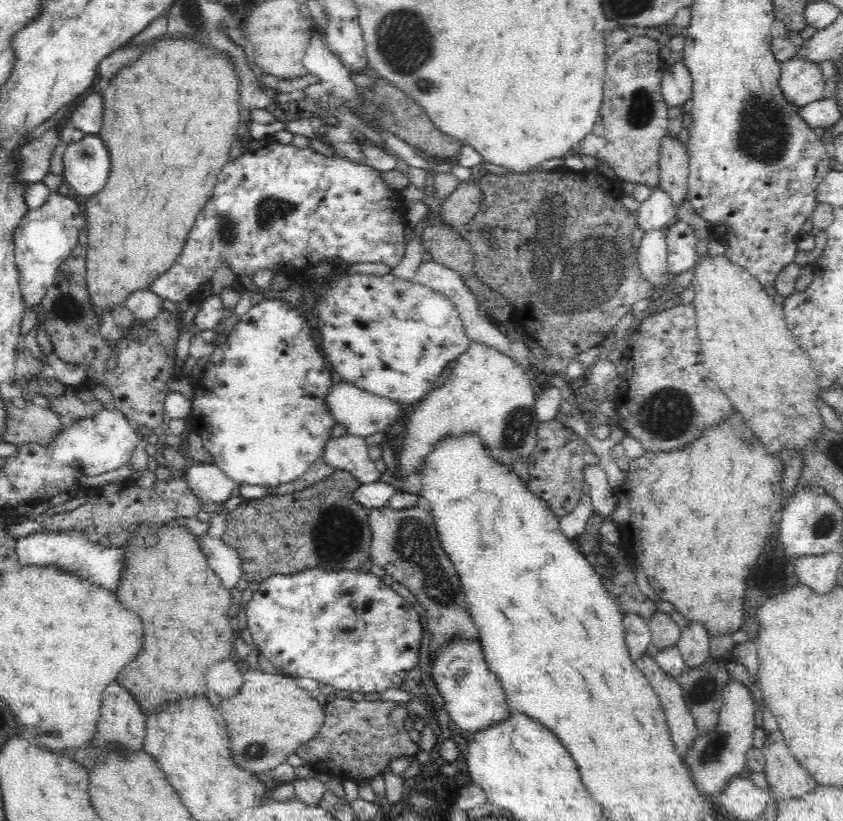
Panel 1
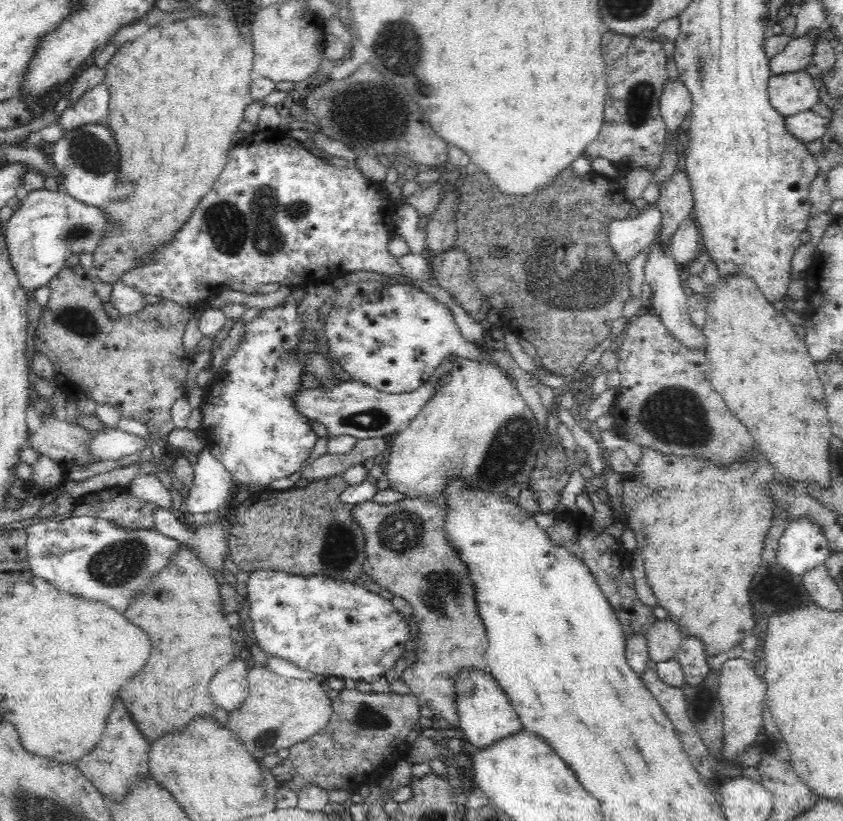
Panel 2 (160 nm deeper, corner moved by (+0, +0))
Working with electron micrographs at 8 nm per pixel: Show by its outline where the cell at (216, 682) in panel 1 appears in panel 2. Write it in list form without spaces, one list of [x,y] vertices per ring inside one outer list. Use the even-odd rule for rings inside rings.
[[[235,658],[222,666],[222,670],[210,680],[210,692],[214,704],[228,713],[238,710],[248,694],[248,673],[246,661]]]

